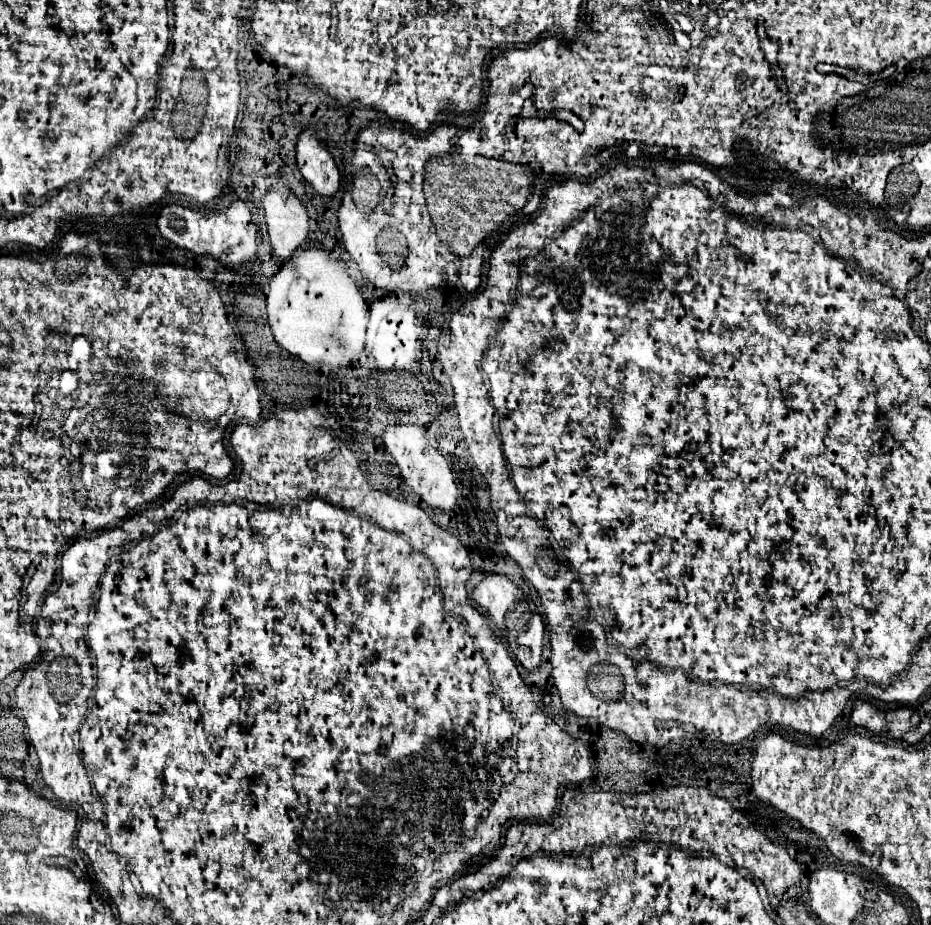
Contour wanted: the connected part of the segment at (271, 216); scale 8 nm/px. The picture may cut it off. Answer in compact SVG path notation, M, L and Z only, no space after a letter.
M282 182L270 188L262 206L272 248L278 256L288 258L308 236L308 212Z

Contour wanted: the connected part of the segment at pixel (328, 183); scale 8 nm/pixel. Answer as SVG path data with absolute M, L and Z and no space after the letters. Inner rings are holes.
M302 132L296 144L296 164L308 184L320 196L334 196L340 190L340 172L328 150L312 132Z

